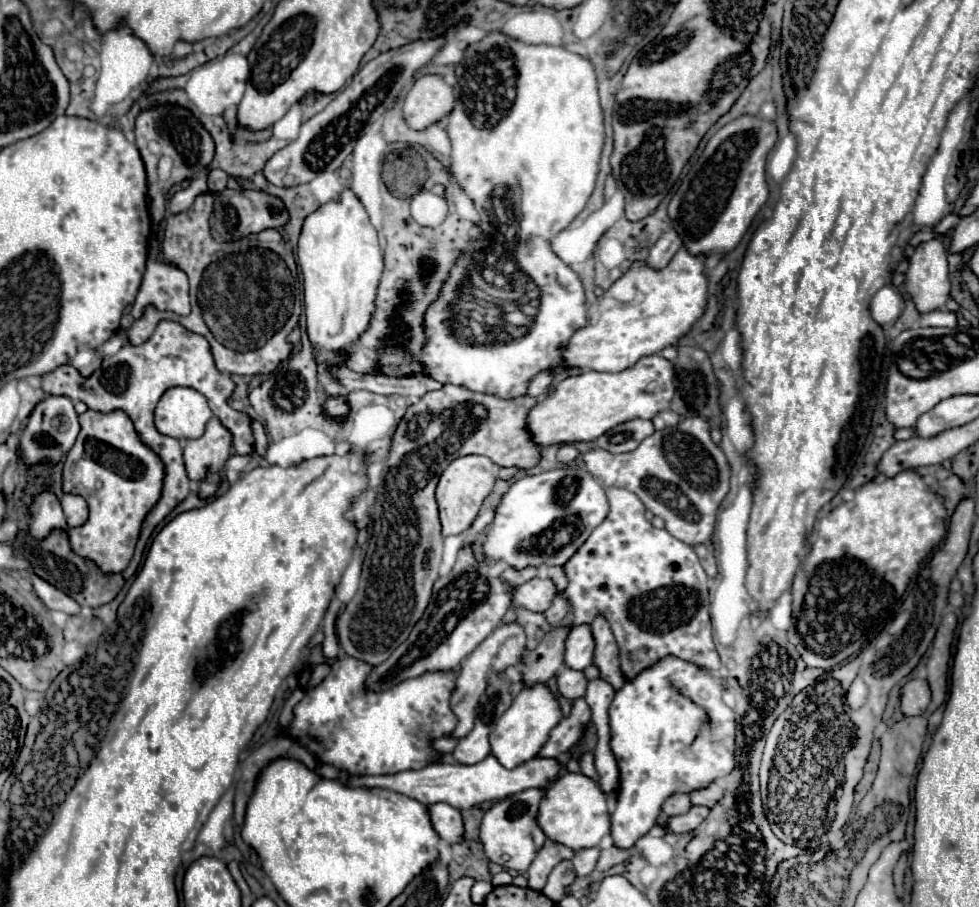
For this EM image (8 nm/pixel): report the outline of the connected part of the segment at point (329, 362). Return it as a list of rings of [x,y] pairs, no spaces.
[[[347,189],[339,203],[325,203],[305,219],[297,259],[303,273],[307,335],[313,345],[313,357],[317,365],[323,365],[323,377],[337,383],[331,369],[345,365],[351,355],[349,345],[357,343],[369,329],[383,273],[377,233],[353,191]]]

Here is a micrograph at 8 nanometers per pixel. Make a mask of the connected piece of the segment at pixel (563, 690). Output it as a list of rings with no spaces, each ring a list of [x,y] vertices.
[[[563,669],[557,675],[557,689],[561,693],[561,697],[565,699],[577,699],[585,695],[585,687],[587,687],[587,679],[581,671],[573,671],[573,669]]]

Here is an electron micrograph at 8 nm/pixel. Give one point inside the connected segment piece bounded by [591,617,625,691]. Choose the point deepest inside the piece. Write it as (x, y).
(606, 657)

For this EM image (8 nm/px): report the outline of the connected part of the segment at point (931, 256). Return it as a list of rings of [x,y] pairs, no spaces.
[[[933,239],[917,245],[905,273],[905,289],[919,313],[941,309],[949,299],[949,287],[947,251],[943,243]]]

